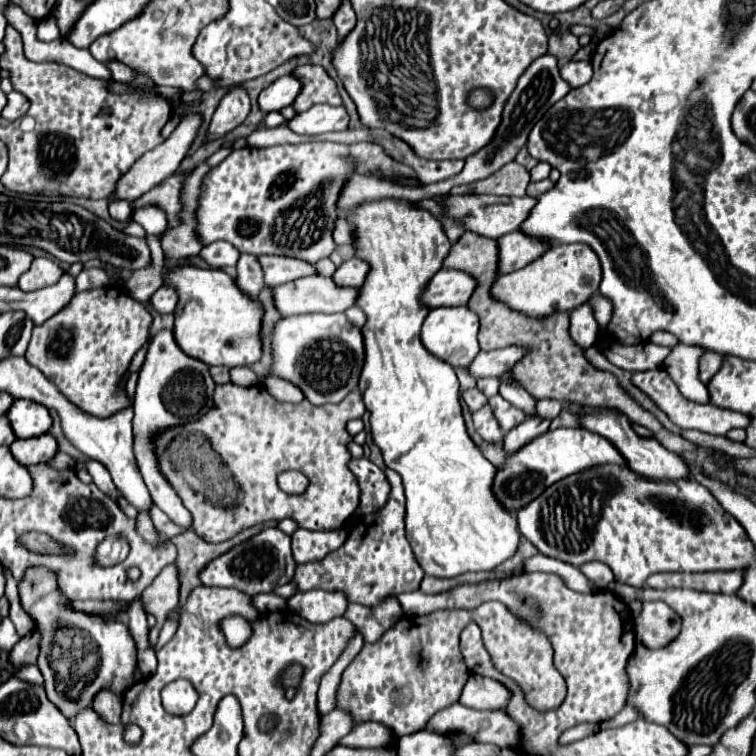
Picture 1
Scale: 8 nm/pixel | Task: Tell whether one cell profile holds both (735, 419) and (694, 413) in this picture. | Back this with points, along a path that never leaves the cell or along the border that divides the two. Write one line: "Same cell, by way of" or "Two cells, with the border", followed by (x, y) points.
Same cell, by way of (726, 421), (709, 427)

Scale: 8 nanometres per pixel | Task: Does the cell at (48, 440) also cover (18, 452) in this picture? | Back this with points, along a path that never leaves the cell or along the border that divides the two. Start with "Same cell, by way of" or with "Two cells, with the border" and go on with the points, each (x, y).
Same cell, by way of (30, 456)

